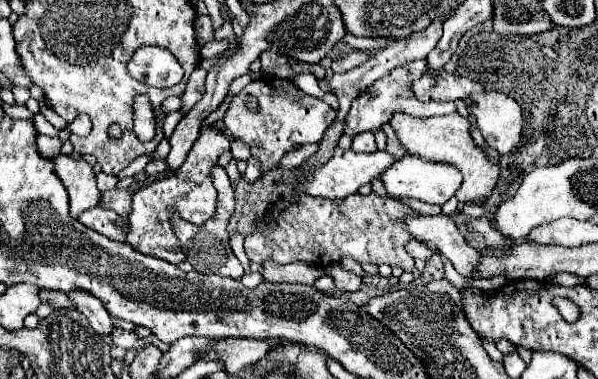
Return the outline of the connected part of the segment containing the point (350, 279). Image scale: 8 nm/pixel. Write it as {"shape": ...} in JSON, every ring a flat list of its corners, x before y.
{"shape":[[330,264,324,268,324,274,332,276,334,278,334,286,340,290,340,292,354,292,360,288,362,280,360,276,344,270,340,264]]}

